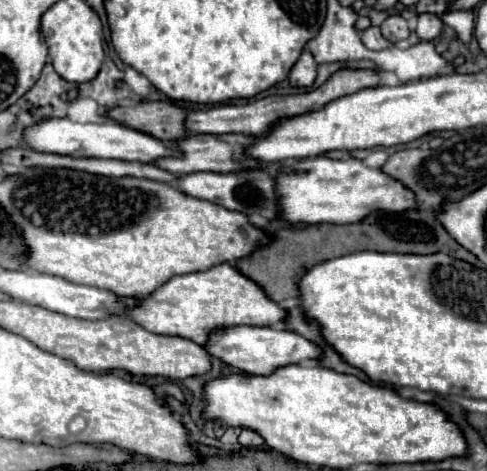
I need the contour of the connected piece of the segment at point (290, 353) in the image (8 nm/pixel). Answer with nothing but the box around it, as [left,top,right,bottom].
[203,325,321,375]

